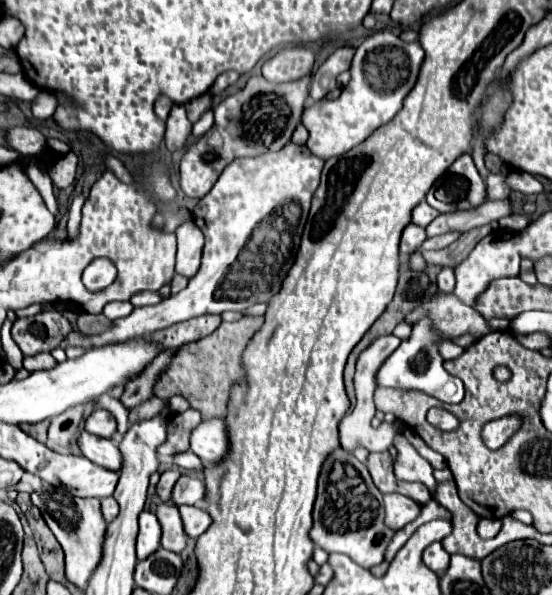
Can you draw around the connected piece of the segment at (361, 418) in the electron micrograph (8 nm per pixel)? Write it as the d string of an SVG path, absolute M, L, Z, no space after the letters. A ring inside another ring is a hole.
M358 394L354 412L344 416L344 420L340 422L340 444L348 446L348 452L352 452L356 446L364 446L370 452L384 452L392 446L398 428L388 424L372 428L370 420L374 418L374 412L376 408L372 396Z

